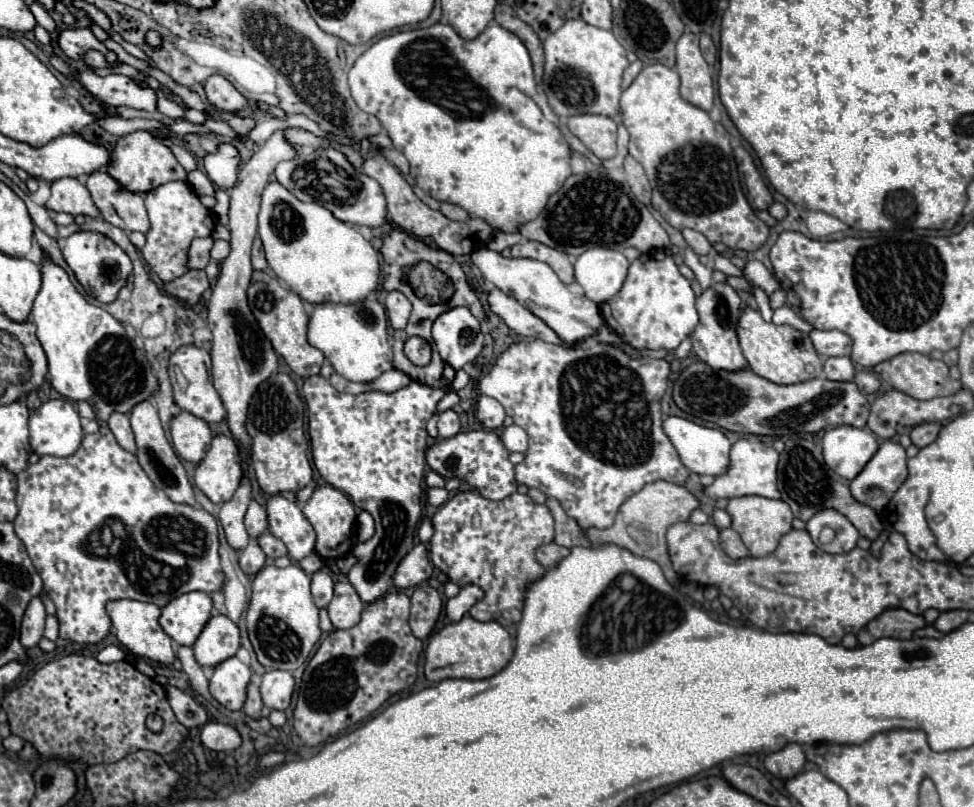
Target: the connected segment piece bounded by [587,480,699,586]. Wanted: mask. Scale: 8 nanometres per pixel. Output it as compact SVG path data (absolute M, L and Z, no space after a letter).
M657 480L657 482L651 482L651 484L643 486L637 494L633 494L631 498L627 498L621 504L621 508L615 516L615 524L611 528L605 528L605 530L591 528L591 530L587 530L587 538L591 540L593 546L619 544L619 548L627 548L635 556L655 560L663 568L663 574L665 574L667 582L675 586L679 576L675 574L675 570L671 566L671 560L669 560L665 532L671 524L689 520L689 514L695 508L699 508L699 502L683 486L677 486L677 484L671 484L671 482L665 482L665 480Z

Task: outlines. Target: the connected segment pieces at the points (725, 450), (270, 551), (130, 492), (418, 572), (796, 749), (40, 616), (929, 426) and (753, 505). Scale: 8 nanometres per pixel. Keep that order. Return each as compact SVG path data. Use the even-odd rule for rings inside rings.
M667 416L663 420L663 432L669 436L671 444L679 452L681 462L695 474L709 474L709 476L719 476L727 470L729 466L729 450L731 442L729 438L715 428L707 428L701 424L695 424L691 420L679 418L679 416Z
M267 532L261 534L261 536L257 538L257 542L259 542L259 546L263 548L263 552L265 552L271 560L275 560L275 558L287 554L287 546L285 546L279 538L275 538L275 536L267 534Z
M105 424L99 432L87 434L73 456L41 456L37 464L31 464L17 474L17 482L19 488L15 502L19 514L13 520L15 534L23 540L39 576L43 578L49 598L57 606L61 638L79 644L101 642L111 628L111 618L105 612L109 600L131 598L163 608L175 596L185 592L201 590L211 594L221 590L225 576L219 562L215 516L199 506L171 502L167 494L147 478L137 458L117 444ZM57 560L59 566L67 566L65 572L55 568Z
M419 536L419 544L399 562L393 582L397 588L413 588L425 582L433 572L433 566L427 558L427 538Z
M787 744L783 750L773 752L765 758L767 772L783 780L797 776L803 770L803 764L805 764L805 754L799 744Z
M33 598L25 610L23 616L23 624L21 624L21 644L25 648L33 648L39 644L39 640L43 638L43 630L45 630L45 608L41 598Z
M939 422L917 424L915 428L911 428L911 434L909 434L909 438L911 438L911 442L913 442L917 448L923 448L923 446L931 444L931 442L937 438L939 430L941 430L941 424L939 424Z
M741 496L741 498L731 498L725 510L733 520L731 528L735 528L735 532L739 532L739 536L751 556L771 554L777 548L781 536L793 528L791 526L791 522L793 522L791 508L783 500L771 500L771 498L763 498L763 496Z

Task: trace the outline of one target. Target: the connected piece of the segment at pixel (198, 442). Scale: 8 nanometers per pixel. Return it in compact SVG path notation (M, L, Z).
M181 412L171 420L171 438L177 454L187 462L201 462L211 442L211 428L191 412Z

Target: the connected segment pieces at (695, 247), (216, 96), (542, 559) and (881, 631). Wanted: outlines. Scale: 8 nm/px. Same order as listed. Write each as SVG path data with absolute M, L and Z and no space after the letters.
M683 228L681 234L683 234L687 246L689 246L695 254L709 254L709 252L711 252L711 244L707 242L707 238L705 238L703 234L699 234L699 232L691 230L691 228Z
M221 74L209 76L203 88L209 104L221 112L239 112L251 106L251 102Z
M551 542L551 544L545 544L545 546L541 546L541 548L537 550L537 560L539 560L539 564L541 564L543 568L551 570L551 568L555 568L555 564L557 564L563 556L567 556L567 552L569 552L569 548L563 548L563 546Z
M889 608L883 614L879 614L871 624L859 630L857 640L861 646L873 644L879 638L897 638L897 640L909 640L917 628L923 628L925 620L923 616L911 614L903 608Z

